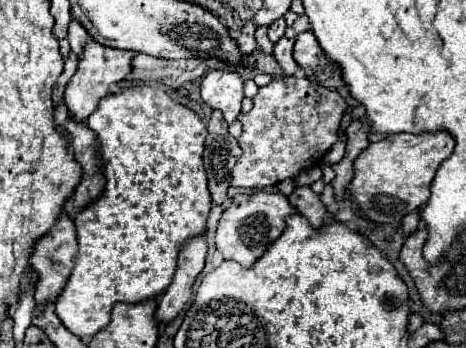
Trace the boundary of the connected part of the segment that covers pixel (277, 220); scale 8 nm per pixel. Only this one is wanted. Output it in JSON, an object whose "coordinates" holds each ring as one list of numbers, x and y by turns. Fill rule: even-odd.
{"coordinates":[[257,192,257,194,237,194,231,200,231,206,223,212,217,232,215,232,215,244,217,250,223,254,225,260,235,260,245,268,251,268,259,256,267,252,267,248,283,234,287,228,285,220,287,216,297,214,297,210,289,204,289,200,281,192]]}

